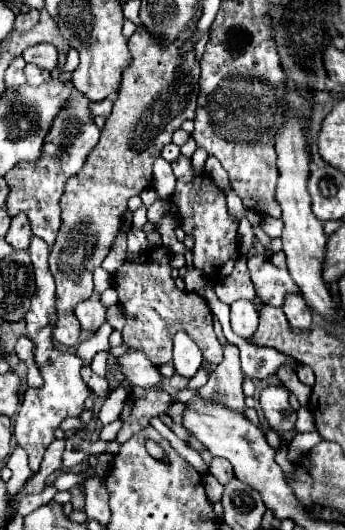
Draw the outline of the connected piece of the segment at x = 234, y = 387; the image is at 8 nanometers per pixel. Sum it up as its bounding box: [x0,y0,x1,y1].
[199,342,245,414]

